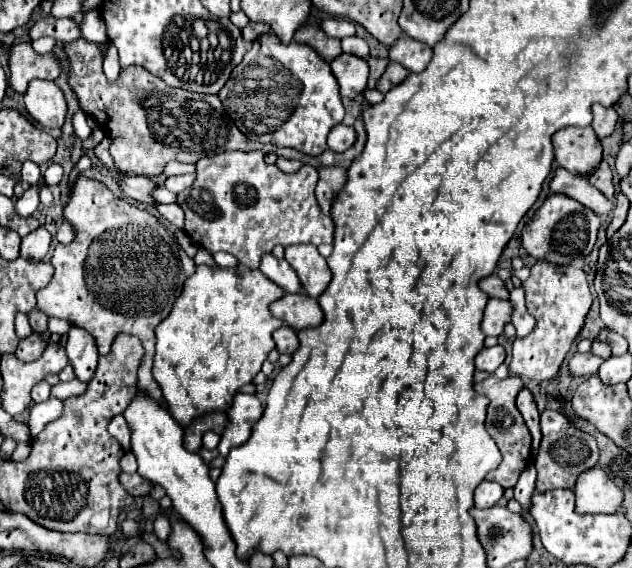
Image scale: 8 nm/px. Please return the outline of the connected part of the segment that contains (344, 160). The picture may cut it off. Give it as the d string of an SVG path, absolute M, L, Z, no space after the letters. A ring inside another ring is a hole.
M85 39L65 43L65 53L69 55L69 61L71 61L69 83L77 93L81 107L87 115L91 115L99 123L99 127L105 133L109 133L111 137L109 153L115 159L115 165L125 173L153 177L153 175L161 175L163 167L169 161L197 163L203 155L215 155L215 153L233 151L233 149L239 149L239 151L261 149L263 153L275 153L277 157L299 159L301 163L313 165L317 169L333 167L333 165L349 169L351 163L361 155L365 147L365 127L363 127L361 115L353 125L357 131L357 141L353 147L349 147L343 153L323 151L323 155L309 157L309 155L299 155L299 151L281 149L275 145L251 143L231 123L217 95L203 95L203 93L169 87L167 83L163 83L163 79L151 75L139 65L121 69L119 79L115 83L109 83L101 69L101 63L103 63L101 49Z

